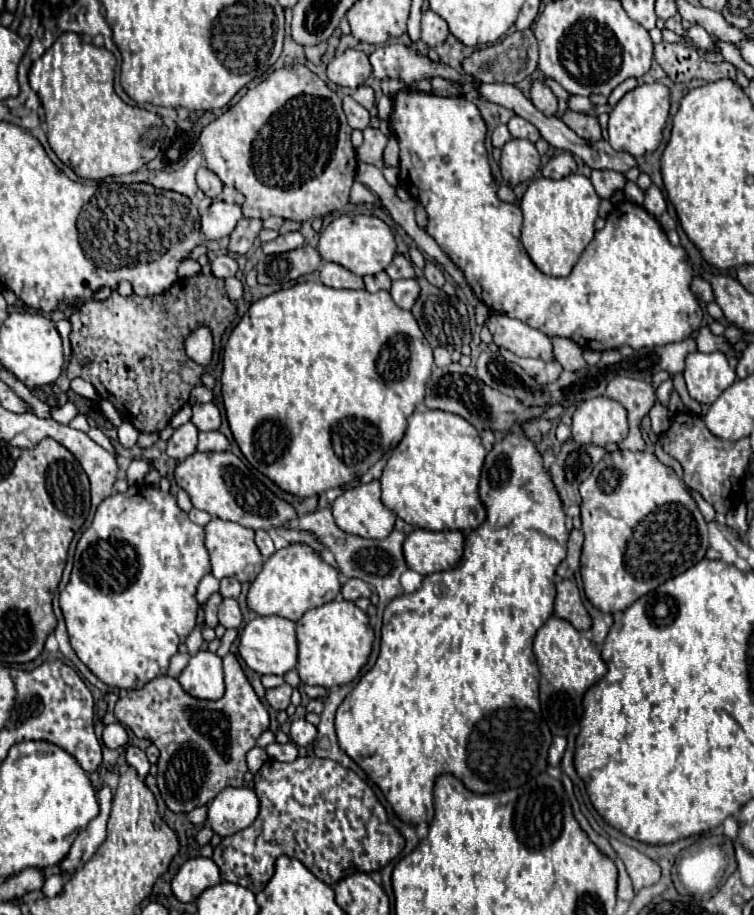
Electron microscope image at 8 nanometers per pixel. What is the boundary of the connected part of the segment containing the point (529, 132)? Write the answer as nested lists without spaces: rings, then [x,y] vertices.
[[[513,116],[507,122],[507,126],[509,126],[509,132],[511,132],[513,138],[525,138],[529,142],[537,142],[541,138],[539,130],[531,122],[527,122],[525,118],[521,118],[521,116]]]

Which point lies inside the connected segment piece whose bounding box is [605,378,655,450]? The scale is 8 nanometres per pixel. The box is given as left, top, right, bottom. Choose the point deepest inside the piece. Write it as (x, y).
(637, 396)

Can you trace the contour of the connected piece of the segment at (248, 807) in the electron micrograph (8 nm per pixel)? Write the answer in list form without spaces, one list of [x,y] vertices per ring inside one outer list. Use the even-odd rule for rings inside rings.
[[[225,788],[209,804],[207,826],[221,838],[247,826],[259,814],[259,800],[251,788]]]

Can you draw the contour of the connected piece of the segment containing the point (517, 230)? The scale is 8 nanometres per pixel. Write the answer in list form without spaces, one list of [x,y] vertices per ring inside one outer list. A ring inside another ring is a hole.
[[[399,90],[393,98],[393,112],[391,112],[391,118],[389,118],[389,126],[391,126],[391,132],[399,138],[399,146],[401,146],[401,162],[399,162],[399,186],[405,188],[417,202],[423,204],[425,212],[427,212],[427,234],[451,256],[451,260],[463,270],[469,286],[473,288],[475,296],[493,312],[505,312],[509,318],[517,318],[525,324],[529,324],[531,328],[537,328],[541,330],[543,334],[547,336],[563,336],[563,338],[569,338],[573,342],[577,342],[581,348],[589,348],[589,350],[597,350],[597,352],[603,352],[603,350],[611,350],[611,348],[619,348],[623,344],[631,346],[633,350],[641,350],[643,346],[665,346],[665,344],[671,344],[671,342],[681,342],[685,338],[689,338],[693,334],[693,330],[697,330],[701,326],[701,306],[697,302],[697,298],[693,296],[693,292],[689,290],[689,284],[693,280],[693,268],[689,264],[689,258],[687,258],[687,252],[681,248],[681,246],[673,246],[665,232],[661,230],[661,226],[657,224],[657,220],[647,214],[647,210],[643,210],[643,206],[639,204],[633,204],[629,200],[623,200],[621,204],[617,204],[613,208],[613,212],[607,216],[607,224],[603,230],[597,230],[595,232],[595,238],[591,240],[591,244],[585,248],[585,252],[581,254],[579,262],[575,264],[575,268],[571,270],[569,276],[565,278],[551,278],[551,276],[545,276],[541,270],[537,270],[537,266],[531,262],[531,258],[527,256],[519,236],[521,236],[521,210],[517,204],[507,204],[507,202],[501,202],[497,198],[497,184],[491,176],[491,168],[489,168],[489,158],[487,158],[487,150],[485,150],[485,136],[487,136],[487,124],[479,112],[479,108],[465,100],[463,96],[437,96],[437,94],[415,94],[415,90]]]

